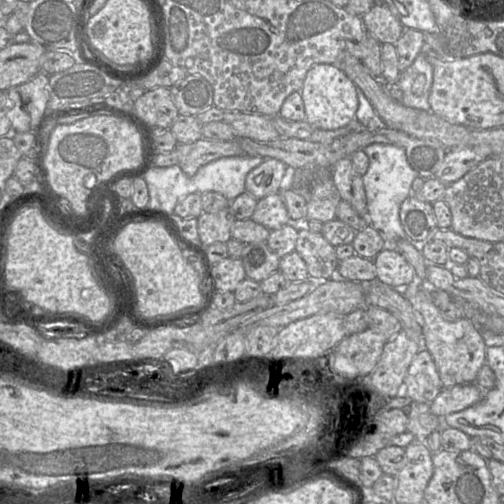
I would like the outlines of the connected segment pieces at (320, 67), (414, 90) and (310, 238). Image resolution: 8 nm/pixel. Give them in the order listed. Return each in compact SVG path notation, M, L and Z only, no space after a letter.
M315 64L308 70L300 91L306 121L322 130L335 130L348 125L355 118L358 108L356 89L356 85L337 65Z
M423 51L408 68L400 72L396 80L402 90L400 103L406 107L431 111L428 99L432 78L433 68L427 60L427 52Z
M299 226L295 251L305 261L310 280L318 282L336 277L339 260L335 248L321 233Z

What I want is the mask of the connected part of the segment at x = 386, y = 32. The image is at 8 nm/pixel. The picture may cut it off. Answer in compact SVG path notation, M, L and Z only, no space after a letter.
M375 2L371 9L361 16L365 29L381 44L395 44L403 33L403 25L382 2Z

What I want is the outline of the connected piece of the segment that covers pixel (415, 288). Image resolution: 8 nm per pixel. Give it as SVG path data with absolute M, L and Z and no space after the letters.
M414 272L414 278L411 283L409 283L406 287L399 289L401 290L401 294L403 295L404 298L406 298L412 307L420 313L423 319L423 330L422 330L422 347L425 348L432 356L432 359L435 363L436 369L438 371L438 374L440 376L440 379L442 381L443 387L444 388L450 388L452 386L458 385L458 384L463 384L463 383L475 383L475 379L477 377L477 374L480 370L480 368L485 364L485 353L486 353L486 345L484 343L484 340L482 338L482 334L480 329L475 326L469 319L467 318L461 318L456 321L447 321L443 315L441 314L440 310L438 307L433 303L432 298L431 298L431 290L440 290L440 289L433 289L431 288L425 281L420 280L415 272Z

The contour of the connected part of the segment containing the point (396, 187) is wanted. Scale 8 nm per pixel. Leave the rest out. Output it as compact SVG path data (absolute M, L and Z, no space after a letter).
M373 143L363 150L369 158L368 170L362 177L367 198L368 224L382 234L386 246L408 239L400 221L399 211L403 201L410 195L411 184L419 176L418 172L410 166L405 150L399 146Z

